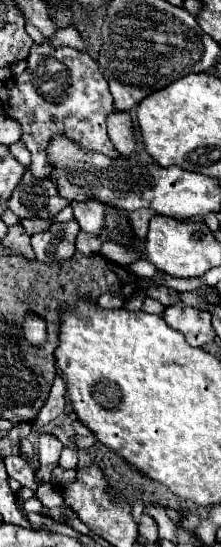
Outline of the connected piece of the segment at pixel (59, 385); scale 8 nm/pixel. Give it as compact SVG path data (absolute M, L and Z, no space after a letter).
M56 372L54 384L52 384L50 394L48 394L48 400L42 406L38 418L32 422L32 432L40 432L46 424L58 420L64 414L64 408L66 408L66 390L68 388L66 388L66 382L62 380L62 374Z

